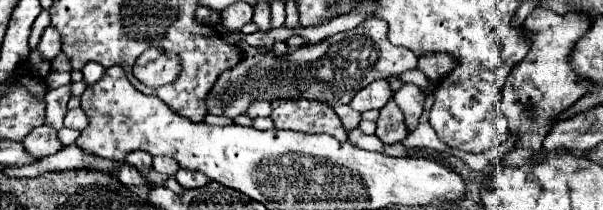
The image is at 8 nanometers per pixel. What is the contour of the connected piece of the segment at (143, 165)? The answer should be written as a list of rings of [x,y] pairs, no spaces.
[[[132,152],[132,154],[128,154],[126,162],[128,162],[130,166],[134,166],[136,170],[140,170],[144,178],[146,178],[148,170],[152,170],[152,156],[146,154],[146,152]]]

